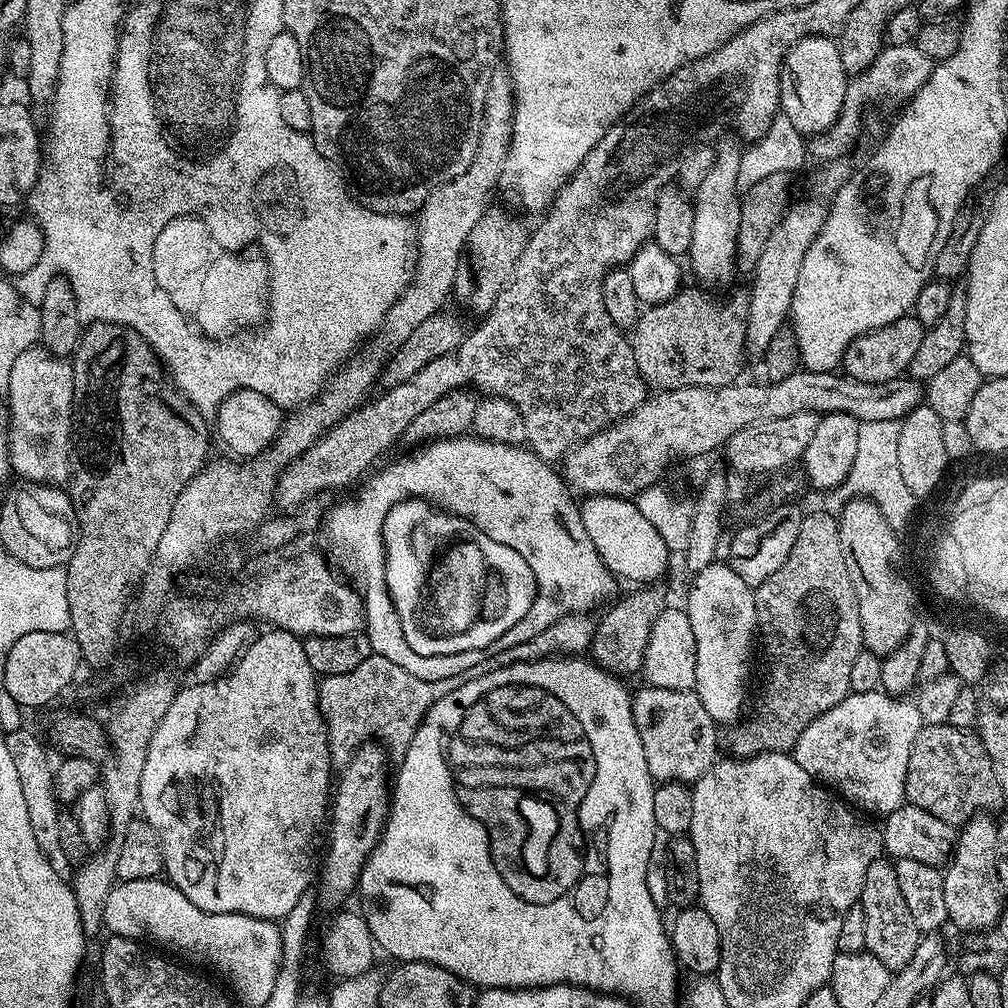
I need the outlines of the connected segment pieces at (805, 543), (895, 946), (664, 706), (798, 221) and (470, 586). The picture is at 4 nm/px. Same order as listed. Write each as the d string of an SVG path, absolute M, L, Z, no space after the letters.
M819 510L819 512L808 512L804 517L802 526L798 530L798 538L794 541L794 550L790 550L790 558L782 562L782 570L774 570L766 582L755 585L756 594L756 626L759 639L764 639L764 656L768 659L768 681L764 684L764 693L760 696L760 705L756 708L756 713L747 720L741 719L739 722L731 725L727 729L728 740L726 736L726 748L728 748L733 757L743 758L745 756L757 756L763 752L787 752L791 753L796 747L798 738L802 738L802 730L814 722L826 710L838 706L852 692L850 686L850 673L854 671L854 658L864 648L864 639L862 638L862 622L858 618L858 598L854 594L854 582L850 582L850 570L846 570L846 554L842 554L842 538L840 537L840 522L833 513Z
M881 858L870 862L866 869L866 882L862 882L862 894L859 904L866 914L866 950L882 962L889 972L895 974L910 958L914 958L914 949L918 946L922 933L914 926L914 917L902 898L898 886L896 865L891 859Z
M643 687L635 689L632 713L646 750L653 781L677 780L680 784L695 784L718 759L716 747L719 744L721 747L722 740L716 737L716 720L710 718L706 706L702 706L702 698L698 698L694 690Z
M800 200L789 203L787 212L779 224L773 228L766 242L766 250L762 250L762 258L758 258L755 272L751 273L752 288L748 292L748 325L746 326L746 349L749 357L763 357L770 346L774 334L786 327L790 320L794 286L798 286L798 270L802 270L802 258L806 258L806 250L814 242L814 238L822 230L828 217L829 205L820 200Z
M458 532L454 538L454 544L448 544L448 552L434 552L434 562L440 566L434 572L434 578L430 582L436 588L436 602L440 612L444 614L444 634L466 634L478 624L484 624L484 610L482 610L482 598L486 590L486 574L488 574L488 560L486 560L486 548L484 544L474 544L468 538L464 540L464 532Z

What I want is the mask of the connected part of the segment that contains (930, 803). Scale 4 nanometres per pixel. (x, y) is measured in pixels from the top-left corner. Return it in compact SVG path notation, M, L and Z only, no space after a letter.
M947 723L924 724L921 727L914 742L914 750L910 750L910 766L906 770L904 798L907 803L927 810L929 814L934 814L934 818L942 818L942 822L958 828L979 814L994 812L1006 797L1002 794L993 763L990 762L979 735L969 729L955 728Z

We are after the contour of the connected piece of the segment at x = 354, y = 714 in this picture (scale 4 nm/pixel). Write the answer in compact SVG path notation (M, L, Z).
M587 611L569 612L567 616L558 618L554 626L546 626L534 638L526 638L526 642L510 646L506 650L495 650L482 662L470 666L462 674L441 681L428 682L410 674L390 659L373 654L362 662L362 666L350 670L350 674L334 674L323 677L319 681L320 713L324 715L324 725L328 731L328 745L333 765L343 766L359 748L372 741L379 741L393 757L403 757L410 746L418 726L424 716L446 694L458 690L465 682L474 682L474 678L482 678L482 674L490 674L499 668L511 664L525 664L531 660L547 660L550 656L561 654L584 654L592 647L592 639L596 633L597 621L591 620Z

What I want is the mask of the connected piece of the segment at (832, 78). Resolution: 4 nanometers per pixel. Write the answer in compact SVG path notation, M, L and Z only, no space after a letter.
M808 36L788 51L784 59L784 69L780 71L780 106L783 116L790 118L790 122L794 122L794 126L801 134L827 131L836 123L843 110L843 100L846 98L849 79L848 73L842 66L839 43L826 36Z

